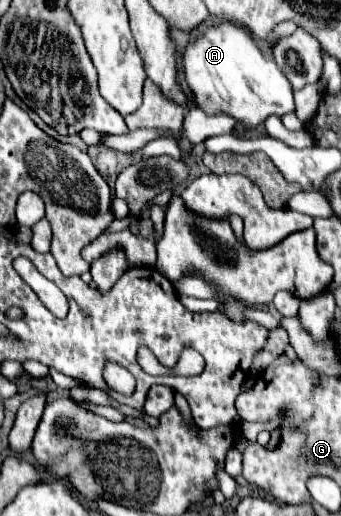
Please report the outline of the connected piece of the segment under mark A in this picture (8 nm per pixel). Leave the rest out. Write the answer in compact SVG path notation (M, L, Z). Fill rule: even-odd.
M220 22L206 28L204 36L194 38L180 60L180 74L190 96L206 114L232 116L246 130L254 130L268 116L284 116L294 112L292 86L274 60L268 60L258 48L246 26Z

